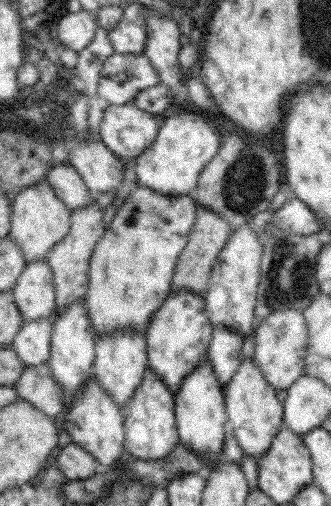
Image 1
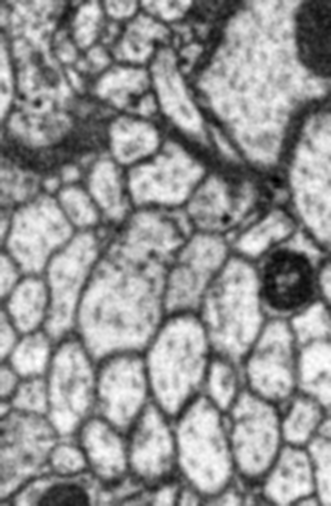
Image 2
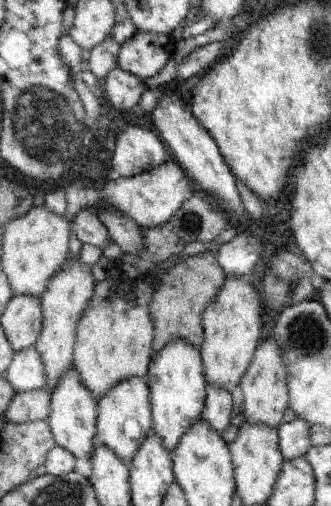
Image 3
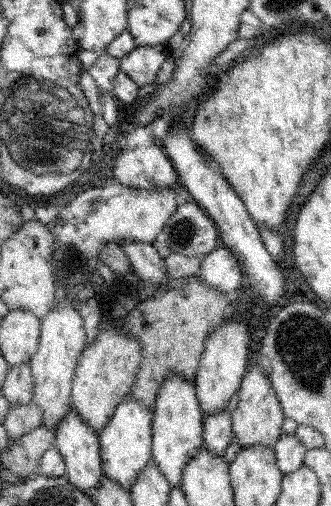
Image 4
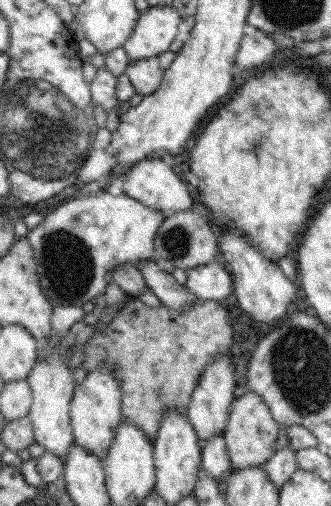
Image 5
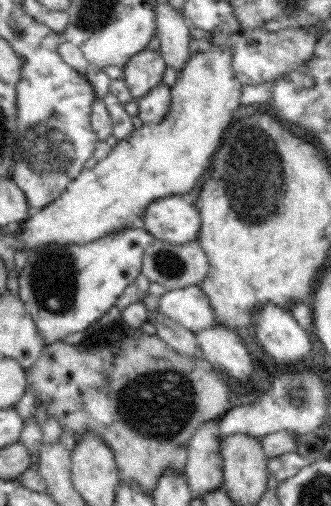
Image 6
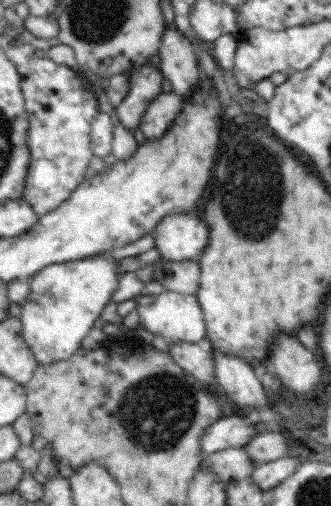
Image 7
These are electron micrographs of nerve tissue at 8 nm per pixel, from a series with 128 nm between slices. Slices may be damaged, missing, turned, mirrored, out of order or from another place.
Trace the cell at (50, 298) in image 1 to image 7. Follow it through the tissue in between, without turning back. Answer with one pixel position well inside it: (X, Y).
(3, 402)

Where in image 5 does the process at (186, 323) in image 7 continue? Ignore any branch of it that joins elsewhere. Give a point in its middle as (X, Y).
(212, 283)

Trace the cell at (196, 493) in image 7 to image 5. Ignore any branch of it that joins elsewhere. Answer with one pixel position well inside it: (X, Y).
(213, 400)

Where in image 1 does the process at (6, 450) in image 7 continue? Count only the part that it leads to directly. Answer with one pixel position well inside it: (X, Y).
(34, 346)

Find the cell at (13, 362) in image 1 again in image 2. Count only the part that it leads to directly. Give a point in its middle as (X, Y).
(1, 384)

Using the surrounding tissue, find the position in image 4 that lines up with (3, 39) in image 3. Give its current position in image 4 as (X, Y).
(3, 39)

